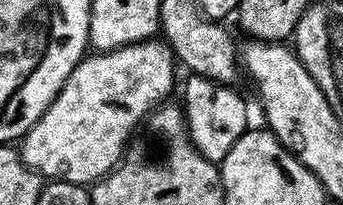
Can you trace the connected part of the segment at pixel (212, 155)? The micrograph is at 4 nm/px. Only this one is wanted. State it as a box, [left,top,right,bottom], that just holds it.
[182,75,250,163]

